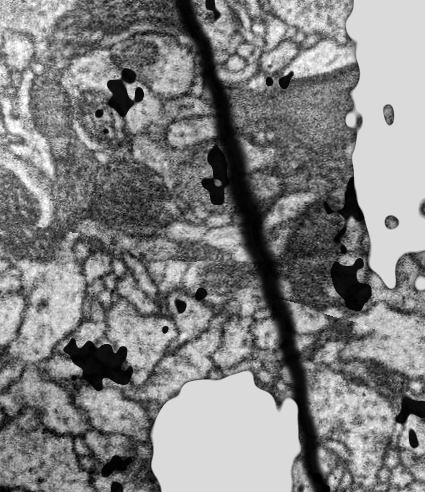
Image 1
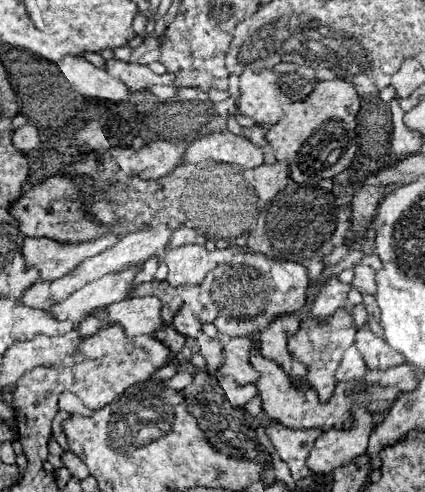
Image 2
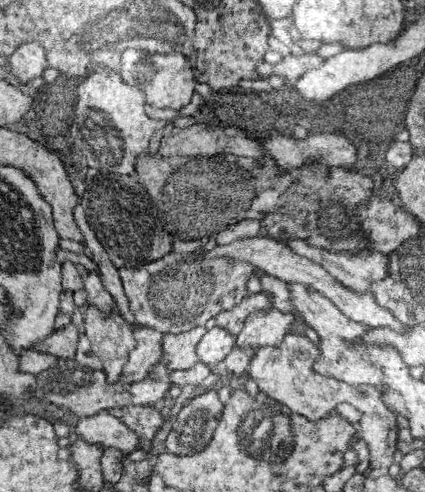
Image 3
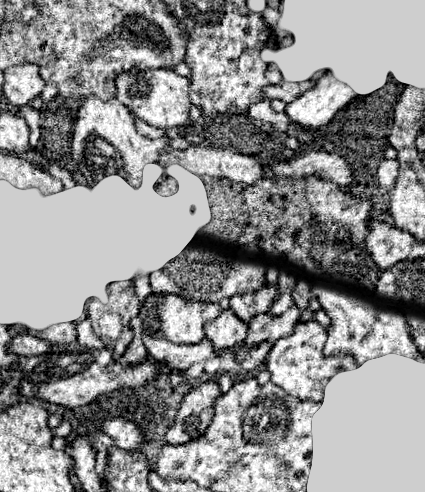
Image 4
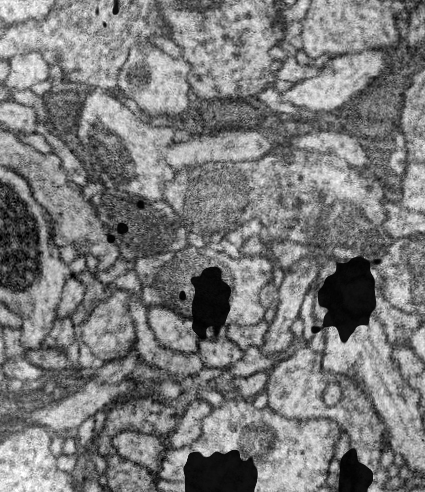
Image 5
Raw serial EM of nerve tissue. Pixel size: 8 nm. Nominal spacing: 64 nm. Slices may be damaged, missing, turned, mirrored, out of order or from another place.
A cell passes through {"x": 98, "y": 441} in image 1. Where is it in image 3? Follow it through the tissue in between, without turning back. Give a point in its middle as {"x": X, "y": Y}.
{"x": 88, "y": 457}

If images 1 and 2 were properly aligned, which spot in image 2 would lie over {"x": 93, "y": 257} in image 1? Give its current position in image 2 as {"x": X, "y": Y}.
{"x": 370, "y": 267}

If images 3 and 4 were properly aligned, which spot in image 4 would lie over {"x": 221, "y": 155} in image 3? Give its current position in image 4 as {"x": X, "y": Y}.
{"x": 219, "y": 177}

